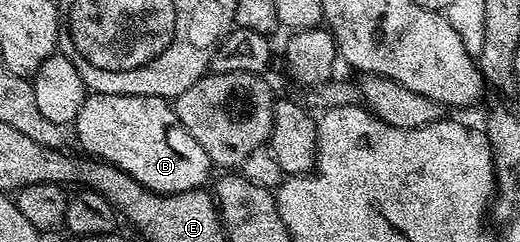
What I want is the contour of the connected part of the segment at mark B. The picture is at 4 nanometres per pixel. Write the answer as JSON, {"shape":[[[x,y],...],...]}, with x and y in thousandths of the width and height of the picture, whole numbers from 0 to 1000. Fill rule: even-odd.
{"shape":[[[175,384],[138,508],[140,537],[171,649],[213,669],[302,802],[379,785],[406,748],[408,674],[400,628],[369,579],[369,545],[346,512],[333,434],[317,405]]]}

